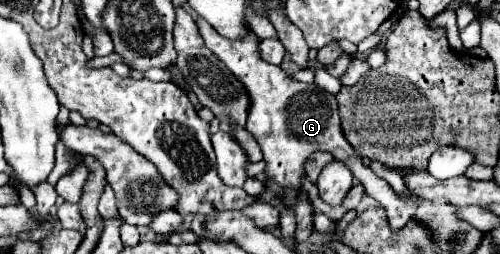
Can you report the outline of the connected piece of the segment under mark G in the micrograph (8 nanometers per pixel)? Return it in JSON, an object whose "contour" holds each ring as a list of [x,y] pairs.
{"contour":[[[197,18],[199,32],[205,40],[205,46],[217,54],[219,60],[233,72],[233,76],[245,86],[249,94],[249,112],[247,112],[247,130],[257,138],[263,158],[267,160],[267,176],[269,180],[279,182],[281,186],[301,188],[301,176],[305,174],[303,162],[309,158],[309,154],[317,150],[331,152],[335,158],[345,162],[353,176],[365,186],[365,192],[373,196],[383,208],[387,208],[389,222],[393,230],[401,228],[417,210],[417,202],[411,198],[399,196],[383,178],[375,176],[357,156],[353,146],[347,142],[343,128],[341,128],[341,116],[339,116],[339,104],[333,94],[321,90],[315,82],[305,84],[295,78],[291,78],[281,66],[269,64],[261,58],[259,42],[253,32],[247,32],[243,38],[227,40],[211,24],[207,24],[203,18]]]}

